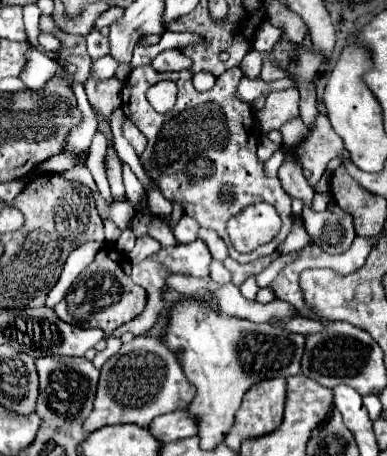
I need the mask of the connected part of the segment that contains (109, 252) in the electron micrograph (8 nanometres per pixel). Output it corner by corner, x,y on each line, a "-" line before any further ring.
102,248
94,256
74,284
68,288
64,298
54,306
58,318
72,326
82,328
102,328
110,336
118,326
134,320
146,306
146,290
130,280
130,274
122,266
124,256
114,248

